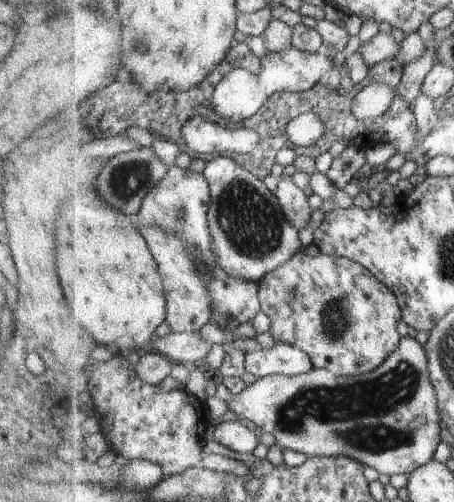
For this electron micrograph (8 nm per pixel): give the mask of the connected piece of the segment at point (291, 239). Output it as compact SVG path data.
M226 154L206 163L203 174L210 182L208 217L214 251L233 279L259 283L299 252L299 230L286 221L276 193L269 192L263 179Z

